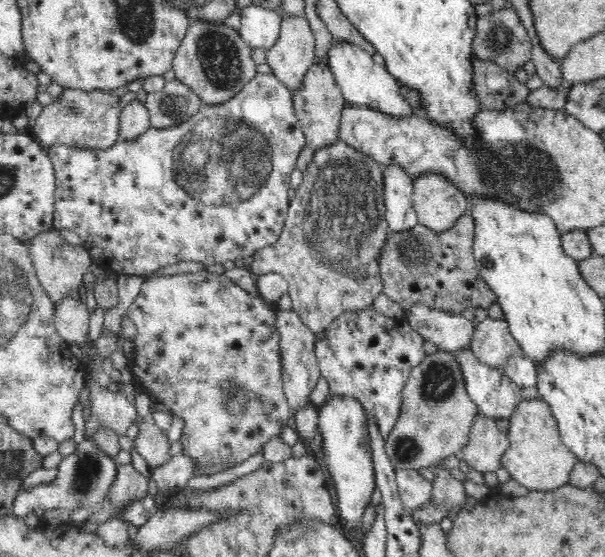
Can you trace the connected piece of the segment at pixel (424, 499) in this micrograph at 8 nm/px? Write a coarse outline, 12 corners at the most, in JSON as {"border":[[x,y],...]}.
{"border":[[396,469],[405,510],[428,502],[430,474]]}

